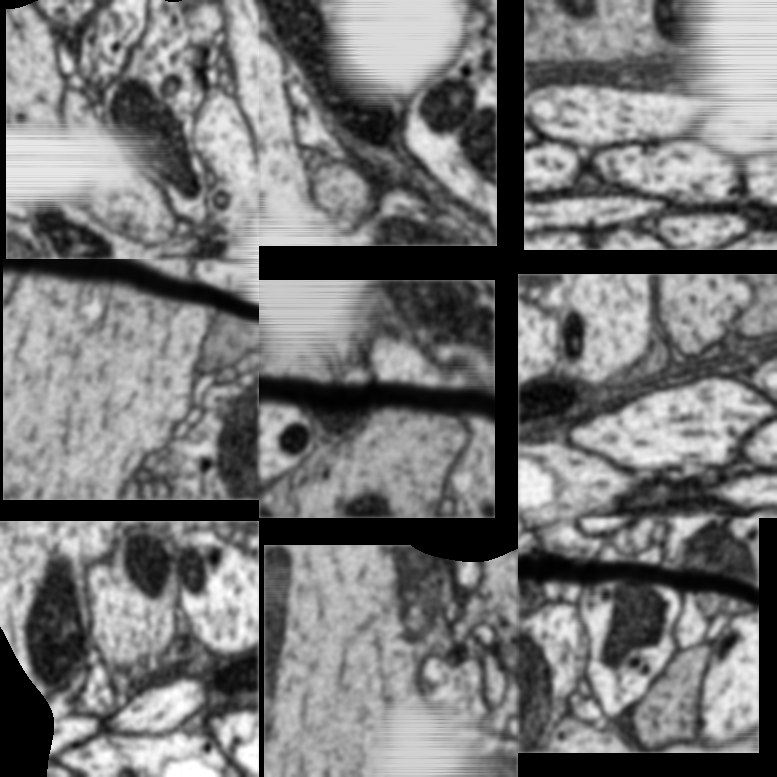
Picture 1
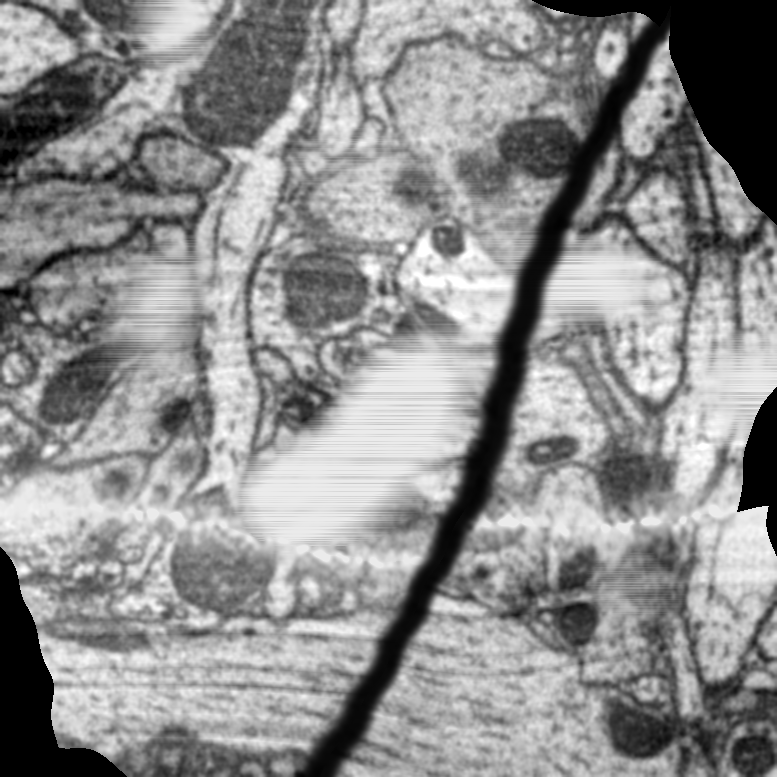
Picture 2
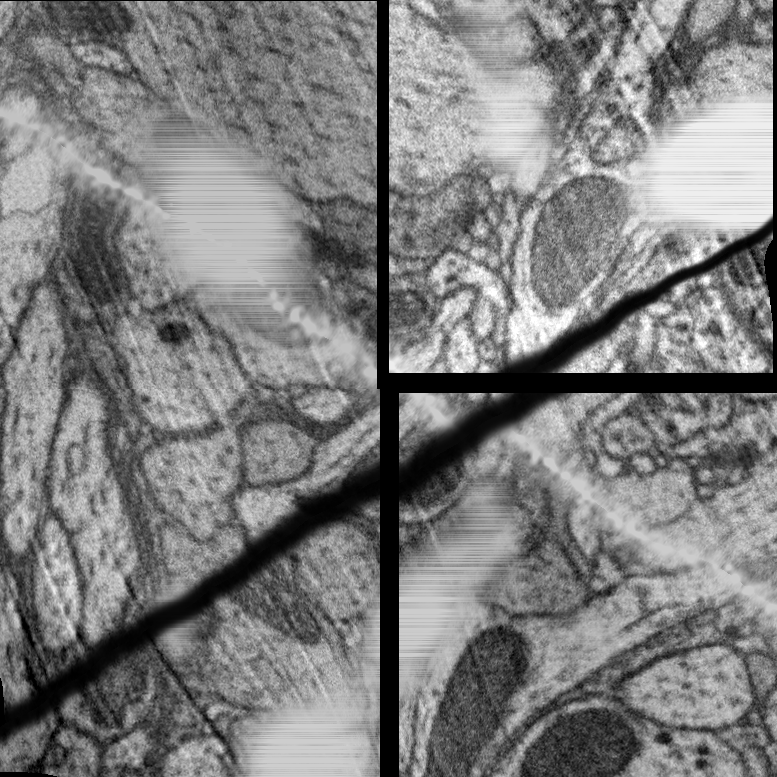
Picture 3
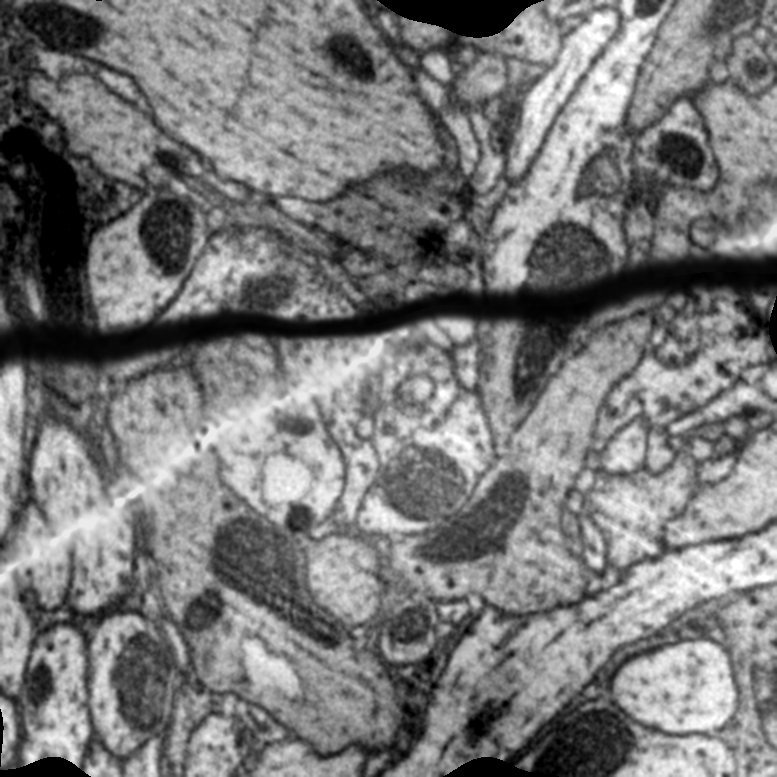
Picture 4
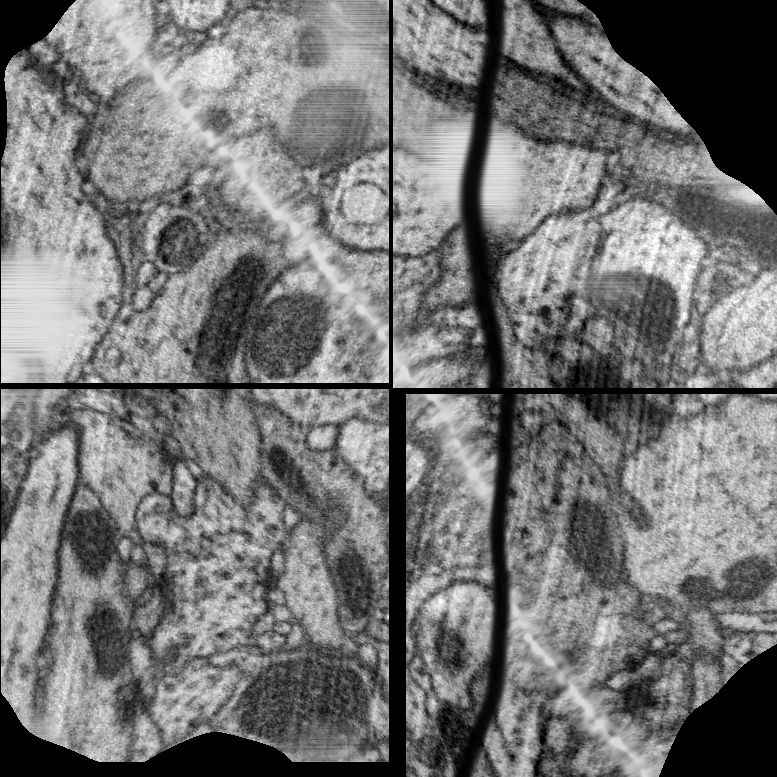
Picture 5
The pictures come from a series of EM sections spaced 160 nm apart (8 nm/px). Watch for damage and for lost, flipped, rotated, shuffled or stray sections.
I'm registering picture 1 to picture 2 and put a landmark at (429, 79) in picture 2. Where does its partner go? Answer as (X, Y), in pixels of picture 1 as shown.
(437, 434)

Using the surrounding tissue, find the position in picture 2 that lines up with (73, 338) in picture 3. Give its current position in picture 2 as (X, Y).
(668, 408)

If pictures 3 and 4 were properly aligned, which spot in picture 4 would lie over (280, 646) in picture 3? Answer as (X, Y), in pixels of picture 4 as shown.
(290, 647)

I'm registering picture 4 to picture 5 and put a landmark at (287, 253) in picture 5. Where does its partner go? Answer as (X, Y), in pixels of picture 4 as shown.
(363, 535)

